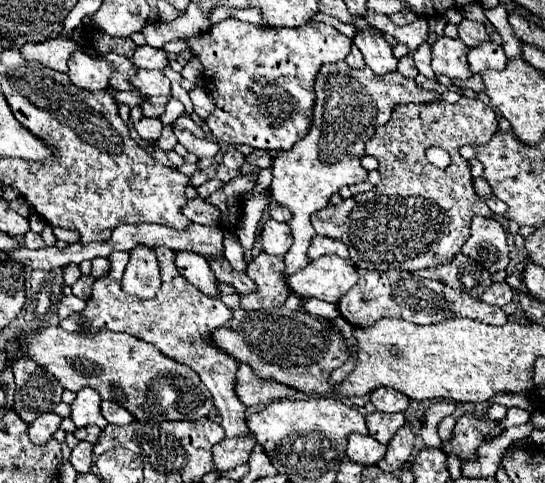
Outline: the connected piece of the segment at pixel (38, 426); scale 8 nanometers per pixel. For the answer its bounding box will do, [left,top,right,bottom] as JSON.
[30,412,62,444]

